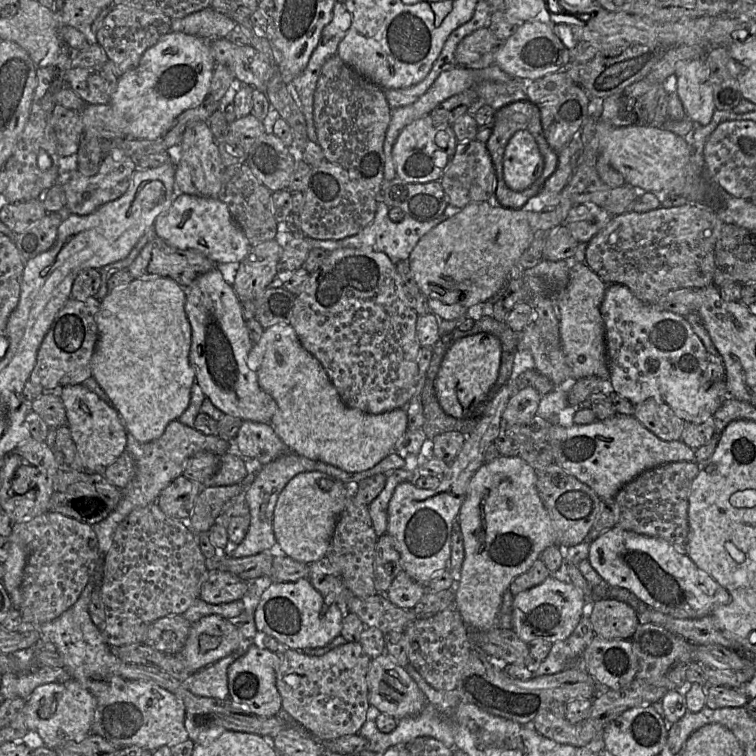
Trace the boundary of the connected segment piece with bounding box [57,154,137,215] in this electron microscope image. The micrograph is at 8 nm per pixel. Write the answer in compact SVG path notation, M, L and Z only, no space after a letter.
M105 155L97 174L85 176L77 168L65 168L60 174L60 181L66 198L64 214L88 215L100 206L121 197L128 189L136 163L125 155Z

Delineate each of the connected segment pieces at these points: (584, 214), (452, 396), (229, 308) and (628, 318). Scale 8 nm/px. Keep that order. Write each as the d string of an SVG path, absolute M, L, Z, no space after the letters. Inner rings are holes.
M583 203L570 209L563 224L579 243L587 243L611 221L612 217L607 210L594 203Z
M478 333L458 339L446 351L435 378L437 400L445 413L454 418L469 417L484 402L494 386L501 365L502 348L498 337Z
M217 265L212 270L197 277L193 281L193 283L188 288L185 289L186 290L185 312L192 330L192 341L191 341L189 360L195 371L195 382L201 387L207 399L209 399L212 402L212 404L216 408L221 410L224 414L240 418L243 421L253 421L257 423L271 423L271 420L277 410L277 404L273 399L273 397L260 387L260 384L258 382L258 376L256 370L254 369L252 361L250 360L250 351L253 347L253 342L249 337L246 327L246 320L244 319L242 314L241 301L239 300L233 286L227 282L227 275L224 271L224 267L234 267L234 266Z
M618 284L607 285L604 299L601 303L600 311L605 326L609 379L615 393L629 400L633 405L637 405L649 398L655 399L656 401L662 402L671 407L675 414L683 419L686 423L701 424L709 418L714 417L715 412L720 408L727 397L729 397L727 393L727 386L725 381L710 382L706 379L706 368L711 356L705 349L700 338L693 331L686 318L669 311L660 310L653 304L645 303L639 300L627 286Z

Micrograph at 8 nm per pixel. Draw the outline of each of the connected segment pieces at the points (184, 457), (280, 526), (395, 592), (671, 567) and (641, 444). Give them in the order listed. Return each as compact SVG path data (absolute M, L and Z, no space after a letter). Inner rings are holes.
M171 421L161 437L147 443L139 442L127 432L126 449L131 453L136 464L136 473L132 481L121 490L122 497L117 507L102 521L94 524L93 530L98 540L98 550L104 556L112 545L113 535L118 525L126 516L139 507L157 502L161 492L182 473L186 462L198 453L211 452L222 456L229 449L229 442L217 436L205 435L193 427Z
M311 471L293 477L279 494L274 509L273 531L278 552L305 564L323 558L348 496L349 487L328 474Z
M402 570L392 581L386 592L386 598L401 609L412 610L426 592L425 585Z
M614 527L589 544L588 560L606 585L624 588L633 593L647 607L675 618L703 618L710 615L715 607L728 604L731 599L729 592L713 577L700 570L687 554L681 553L662 538L645 536Z
M623 414L586 425L553 424L550 443L554 463L588 485L600 499L613 499L624 485L647 470L667 463L695 460L695 450L682 440L663 441L634 416Z

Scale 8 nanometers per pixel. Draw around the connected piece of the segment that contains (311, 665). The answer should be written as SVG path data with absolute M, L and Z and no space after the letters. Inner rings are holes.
M347 642L322 656L308 656L301 651L284 648L276 672L276 687L281 696L282 709L319 741L330 741L359 733L370 707L367 672L371 660L359 642Z

